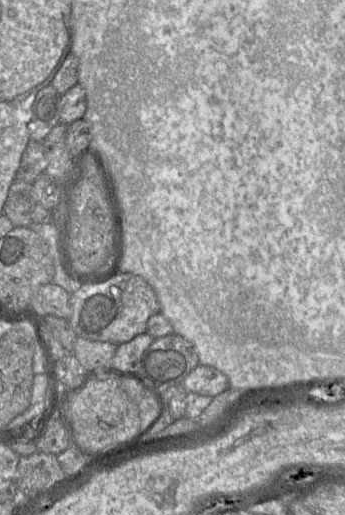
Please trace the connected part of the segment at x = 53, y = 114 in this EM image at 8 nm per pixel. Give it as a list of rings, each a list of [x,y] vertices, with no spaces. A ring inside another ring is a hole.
[[[52,84],[38,91],[34,116],[28,123],[31,140],[44,141],[54,126],[60,123],[60,95]]]

